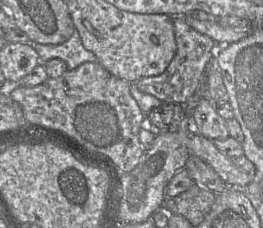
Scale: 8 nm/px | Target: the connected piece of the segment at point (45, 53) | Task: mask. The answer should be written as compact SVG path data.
M76 29L72 36L62 44L44 45L36 43L33 48L37 52L41 63L45 63L51 59L61 59L66 62L68 70L76 69L86 62L98 62L94 53L85 49Z

